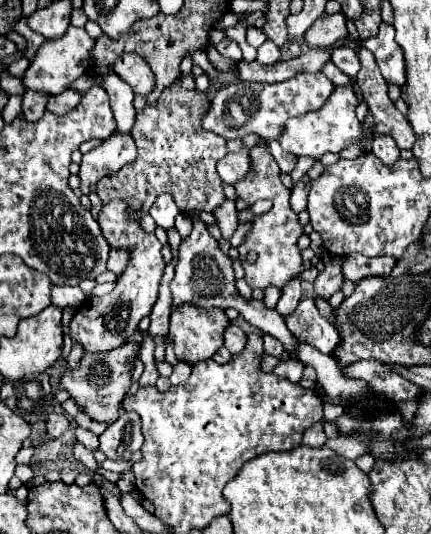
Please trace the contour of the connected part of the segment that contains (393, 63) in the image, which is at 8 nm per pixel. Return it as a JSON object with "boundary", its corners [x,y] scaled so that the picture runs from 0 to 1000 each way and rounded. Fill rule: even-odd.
{"boundary":[[[886,43],[882,58],[872,69],[840,77],[840,88],[863,96],[891,148],[910,159],[937,163],[942,155],[942,118],[937,118],[937,99],[928,84],[914,77],[914,54],[910,47]]]}

